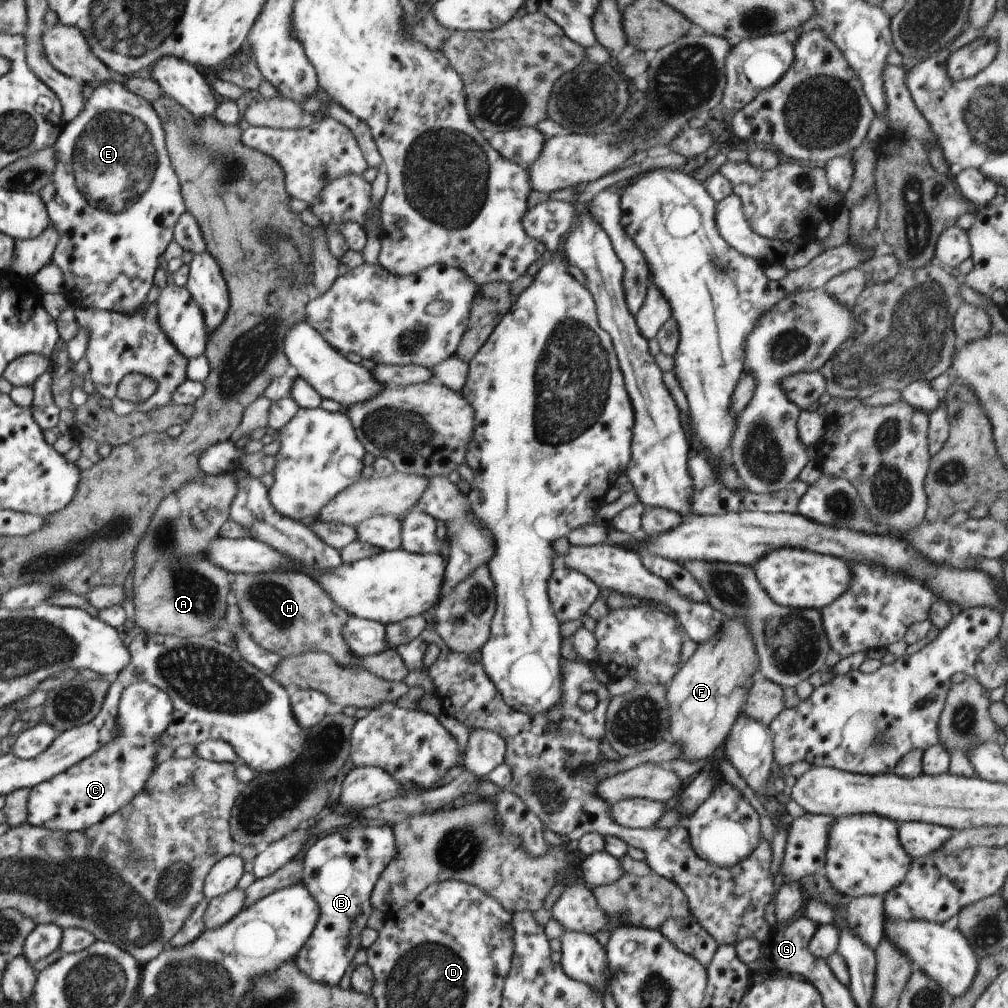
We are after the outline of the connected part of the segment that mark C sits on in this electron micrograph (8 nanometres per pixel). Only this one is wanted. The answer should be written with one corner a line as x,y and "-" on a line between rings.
134,680
123,690
118,702
116,717
118,730
115,739
103,744
103,747
68,770
33,786
27,804
27,822
51,831
78,832
101,823
107,816
125,807
141,792
151,772
156,768
156,752
161,746
159,739
171,723
172,713
173,702
167,692
146,681

